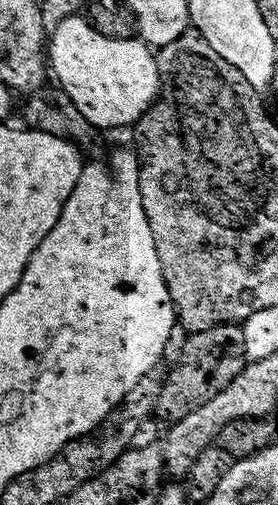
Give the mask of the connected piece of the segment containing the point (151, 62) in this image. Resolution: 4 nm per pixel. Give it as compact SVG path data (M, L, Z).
M85 16L66 18L53 28L48 42L48 60L60 89L70 97L86 121L90 121L98 131L135 126L159 98L160 67L153 50L140 39L112 39L102 36L90 26Z

